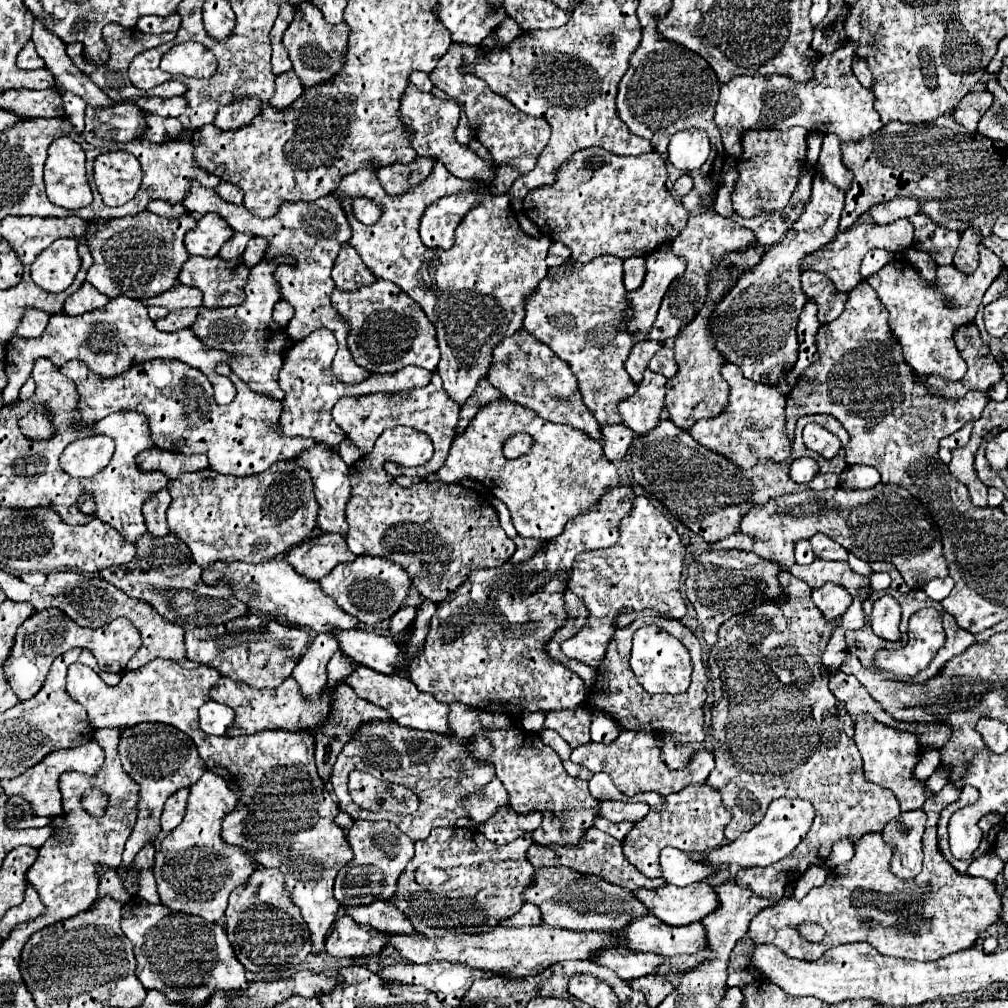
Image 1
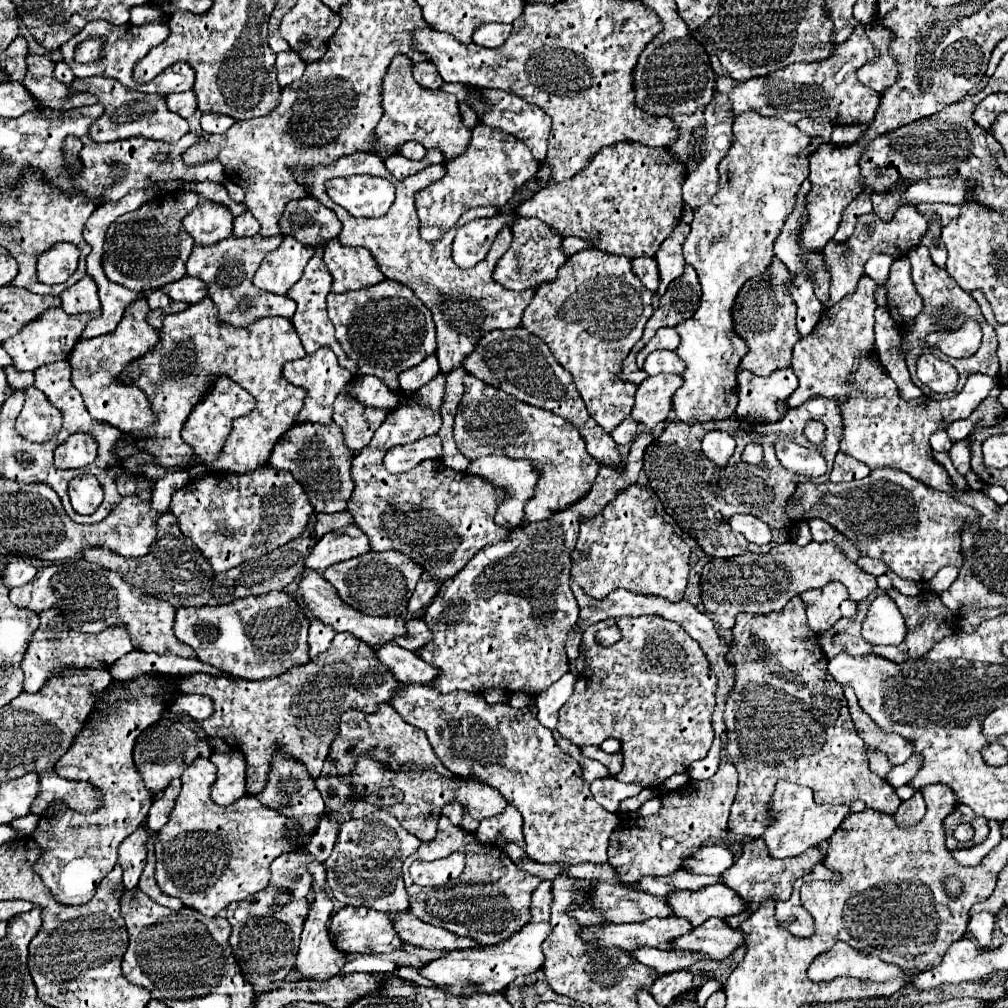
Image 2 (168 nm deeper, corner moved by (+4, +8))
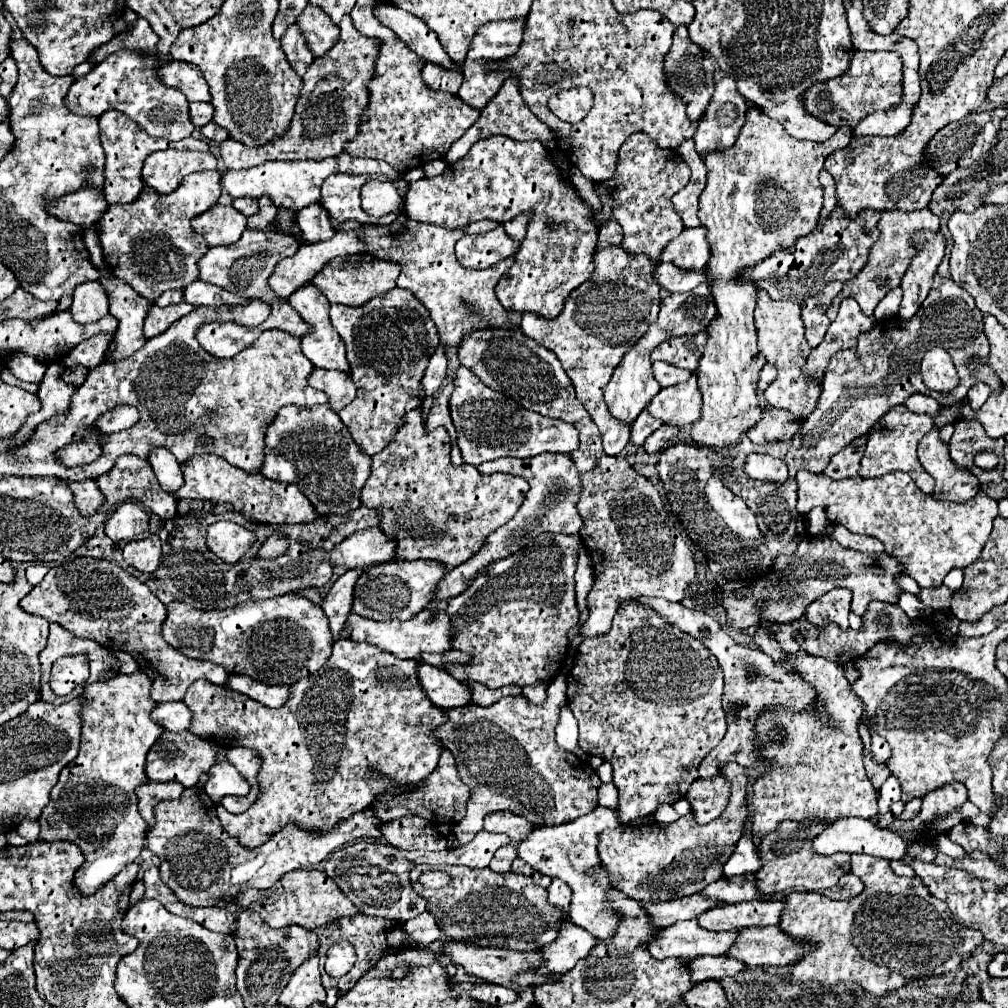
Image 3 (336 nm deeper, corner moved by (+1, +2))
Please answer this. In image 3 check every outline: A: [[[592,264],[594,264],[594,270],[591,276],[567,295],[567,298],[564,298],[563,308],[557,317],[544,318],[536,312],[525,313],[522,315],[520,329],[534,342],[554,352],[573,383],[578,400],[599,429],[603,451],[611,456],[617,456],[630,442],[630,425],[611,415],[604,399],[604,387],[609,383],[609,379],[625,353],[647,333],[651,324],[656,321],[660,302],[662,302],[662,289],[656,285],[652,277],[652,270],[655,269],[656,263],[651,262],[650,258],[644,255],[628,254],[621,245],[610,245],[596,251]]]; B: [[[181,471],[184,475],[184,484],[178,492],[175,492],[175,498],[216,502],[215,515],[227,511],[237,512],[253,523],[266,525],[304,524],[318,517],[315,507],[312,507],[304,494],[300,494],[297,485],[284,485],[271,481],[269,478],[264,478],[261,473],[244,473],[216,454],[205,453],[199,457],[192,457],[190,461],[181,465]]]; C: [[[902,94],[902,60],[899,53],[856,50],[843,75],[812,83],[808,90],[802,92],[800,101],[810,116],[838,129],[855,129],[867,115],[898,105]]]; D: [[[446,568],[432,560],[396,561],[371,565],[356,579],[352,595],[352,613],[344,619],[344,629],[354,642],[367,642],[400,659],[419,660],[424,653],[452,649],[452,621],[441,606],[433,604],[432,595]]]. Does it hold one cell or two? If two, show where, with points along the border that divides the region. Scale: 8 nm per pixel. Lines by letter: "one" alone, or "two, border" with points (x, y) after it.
A: one
B: one
C: one
D: two, border (431, 602), (415, 615), (405, 620), (378, 620), (352, 613)

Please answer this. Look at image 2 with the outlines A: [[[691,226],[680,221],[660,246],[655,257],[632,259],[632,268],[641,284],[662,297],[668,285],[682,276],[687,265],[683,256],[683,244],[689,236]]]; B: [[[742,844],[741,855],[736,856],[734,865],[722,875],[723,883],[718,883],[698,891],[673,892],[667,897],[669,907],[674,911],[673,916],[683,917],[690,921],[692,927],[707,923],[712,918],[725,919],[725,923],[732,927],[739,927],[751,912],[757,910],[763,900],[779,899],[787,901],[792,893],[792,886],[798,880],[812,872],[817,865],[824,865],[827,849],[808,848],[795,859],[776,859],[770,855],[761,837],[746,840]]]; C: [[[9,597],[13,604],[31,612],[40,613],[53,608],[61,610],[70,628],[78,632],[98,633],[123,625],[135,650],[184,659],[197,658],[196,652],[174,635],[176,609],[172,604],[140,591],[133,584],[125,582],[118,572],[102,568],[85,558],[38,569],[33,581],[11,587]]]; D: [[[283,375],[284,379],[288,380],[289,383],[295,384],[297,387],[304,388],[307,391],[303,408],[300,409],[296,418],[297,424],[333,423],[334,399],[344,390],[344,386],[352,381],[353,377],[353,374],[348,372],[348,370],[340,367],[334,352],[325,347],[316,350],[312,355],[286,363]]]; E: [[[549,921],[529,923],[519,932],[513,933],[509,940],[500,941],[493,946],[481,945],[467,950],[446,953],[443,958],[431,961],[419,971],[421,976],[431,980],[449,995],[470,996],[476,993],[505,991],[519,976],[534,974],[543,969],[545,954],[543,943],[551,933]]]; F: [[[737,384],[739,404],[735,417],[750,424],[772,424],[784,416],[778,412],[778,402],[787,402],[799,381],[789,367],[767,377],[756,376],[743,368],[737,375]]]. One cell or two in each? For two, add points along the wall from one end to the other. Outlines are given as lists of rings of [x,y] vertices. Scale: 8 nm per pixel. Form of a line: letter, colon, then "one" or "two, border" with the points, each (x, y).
A: two, border (655, 257), (659, 273), (659, 284), (655, 291)
B: two, border (722, 883), (725, 883), (735, 891), (744, 900), (748, 908), (725, 919)
C: one
D: one
E: one
F: one

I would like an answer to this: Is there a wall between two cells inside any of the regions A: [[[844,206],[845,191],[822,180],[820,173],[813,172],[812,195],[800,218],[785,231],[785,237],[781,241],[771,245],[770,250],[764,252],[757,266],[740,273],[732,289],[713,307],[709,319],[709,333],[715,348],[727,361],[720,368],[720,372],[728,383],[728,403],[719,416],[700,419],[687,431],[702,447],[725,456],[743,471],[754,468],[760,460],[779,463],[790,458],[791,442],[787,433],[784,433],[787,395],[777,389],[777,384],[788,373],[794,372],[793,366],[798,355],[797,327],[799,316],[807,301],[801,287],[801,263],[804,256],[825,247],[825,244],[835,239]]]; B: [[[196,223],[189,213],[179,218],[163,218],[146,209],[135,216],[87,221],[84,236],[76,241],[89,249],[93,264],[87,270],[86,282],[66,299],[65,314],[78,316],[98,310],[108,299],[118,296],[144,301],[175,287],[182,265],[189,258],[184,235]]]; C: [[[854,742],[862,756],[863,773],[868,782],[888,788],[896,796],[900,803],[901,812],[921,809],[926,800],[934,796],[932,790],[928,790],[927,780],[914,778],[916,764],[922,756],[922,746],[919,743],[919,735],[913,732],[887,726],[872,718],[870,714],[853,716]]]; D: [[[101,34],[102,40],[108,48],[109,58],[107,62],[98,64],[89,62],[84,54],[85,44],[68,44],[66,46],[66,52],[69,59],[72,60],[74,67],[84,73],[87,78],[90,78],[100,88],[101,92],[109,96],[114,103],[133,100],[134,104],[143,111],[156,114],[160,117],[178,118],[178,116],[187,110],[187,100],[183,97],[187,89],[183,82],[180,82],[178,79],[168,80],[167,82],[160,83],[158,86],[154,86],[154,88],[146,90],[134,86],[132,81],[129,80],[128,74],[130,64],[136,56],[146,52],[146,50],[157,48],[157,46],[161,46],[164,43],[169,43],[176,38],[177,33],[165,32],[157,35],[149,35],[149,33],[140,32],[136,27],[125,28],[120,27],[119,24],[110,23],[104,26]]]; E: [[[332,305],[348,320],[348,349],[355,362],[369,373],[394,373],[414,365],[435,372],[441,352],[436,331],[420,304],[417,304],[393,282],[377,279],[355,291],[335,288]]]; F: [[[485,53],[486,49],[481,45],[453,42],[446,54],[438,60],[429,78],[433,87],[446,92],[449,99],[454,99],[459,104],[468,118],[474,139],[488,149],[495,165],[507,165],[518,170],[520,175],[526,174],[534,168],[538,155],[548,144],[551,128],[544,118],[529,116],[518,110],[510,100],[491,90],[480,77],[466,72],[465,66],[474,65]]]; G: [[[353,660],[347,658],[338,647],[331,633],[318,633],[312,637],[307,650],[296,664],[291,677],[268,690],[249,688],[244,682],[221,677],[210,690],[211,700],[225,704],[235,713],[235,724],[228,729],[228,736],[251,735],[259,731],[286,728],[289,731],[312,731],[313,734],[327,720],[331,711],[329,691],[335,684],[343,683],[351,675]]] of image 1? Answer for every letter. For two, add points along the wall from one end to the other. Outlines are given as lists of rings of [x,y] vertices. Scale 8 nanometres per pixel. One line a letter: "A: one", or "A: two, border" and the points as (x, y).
A: two, border (727, 362), (733, 363), (745, 377), (753, 381), (776, 386)
B: two, border (86, 281), (98, 290), (109, 298)
C: one
D: two, border (182, 96), (164, 98), (152, 95), (132, 99)
E: one
F: one
G: two, border (339, 649), (327, 661), (326, 683), (317, 700), (305, 699), (291, 676)

